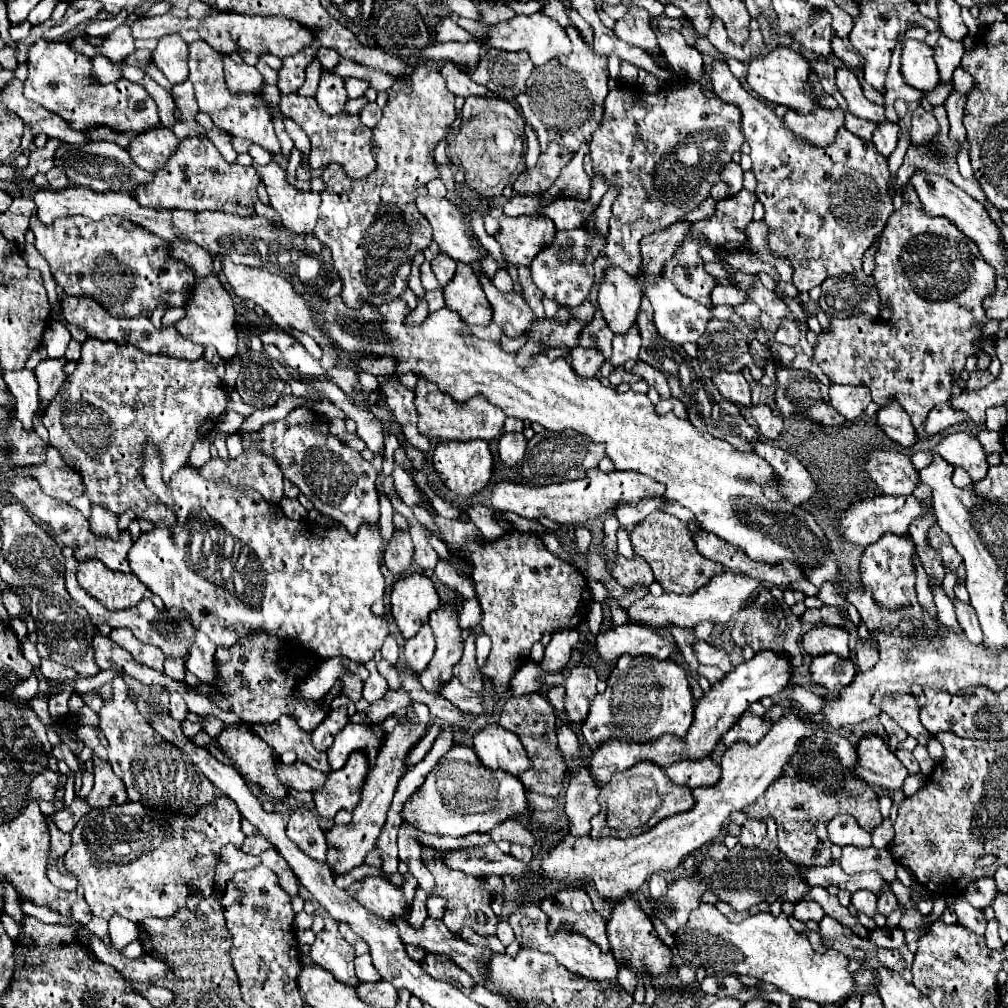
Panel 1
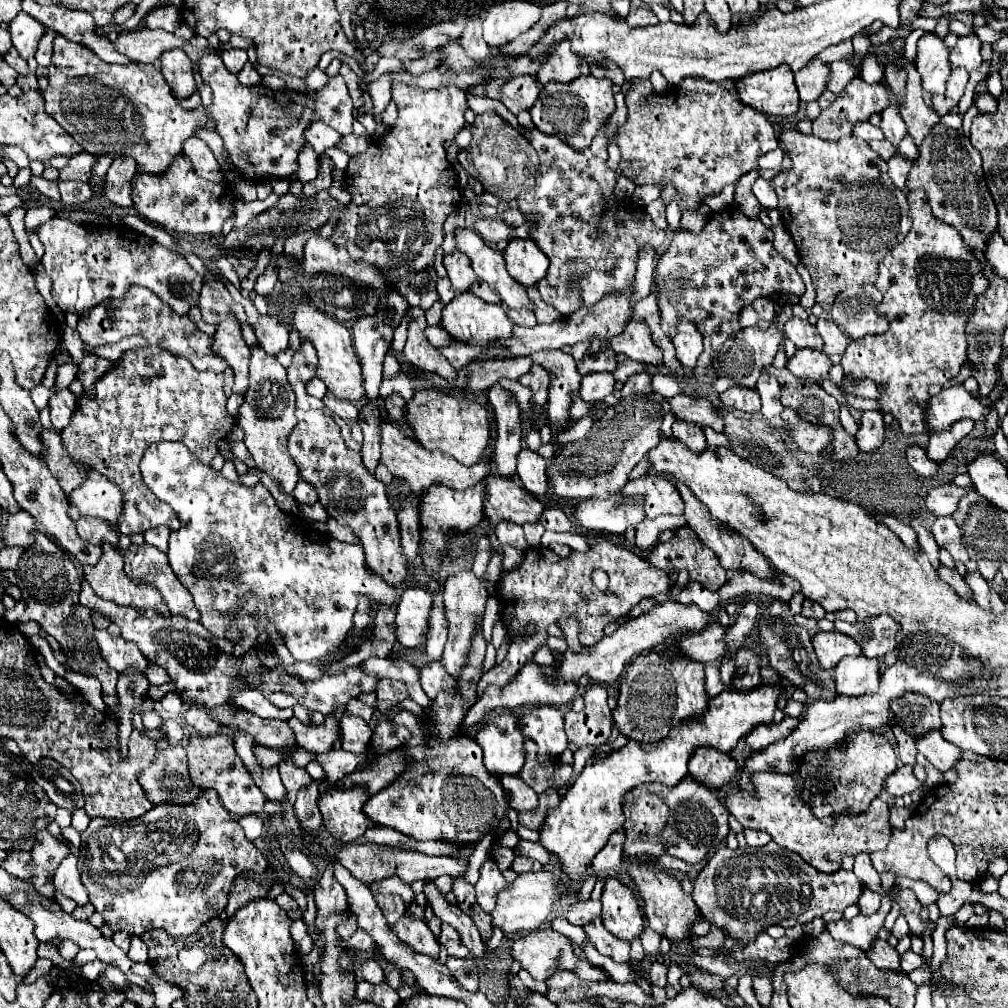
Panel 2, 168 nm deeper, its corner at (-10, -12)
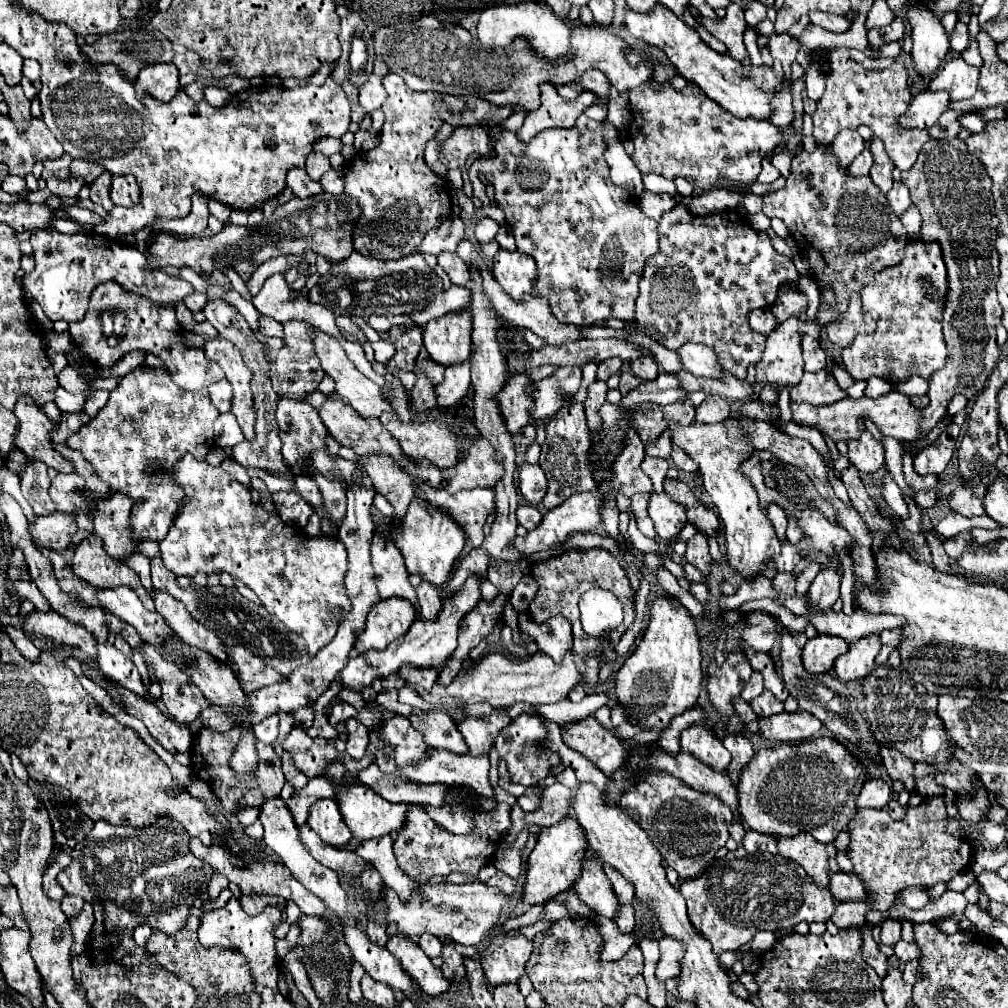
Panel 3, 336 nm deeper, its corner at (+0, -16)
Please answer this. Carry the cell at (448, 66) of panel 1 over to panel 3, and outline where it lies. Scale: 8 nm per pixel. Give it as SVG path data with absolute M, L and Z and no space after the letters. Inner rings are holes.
M581 114L573 128L543 130L529 144L501 124L489 122L485 126L495 142L493 150L497 154L493 160L476 160L470 168L469 178L473 184L479 172L489 178L495 190L495 200L505 212L505 224L517 240L517 250L533 256L537 262L537 280L533 288L539 296L549 300L553 316L577 326L591 326L609 318L621 318L625 322L633 320L639 278L645 260L659 252L659 232L657 222L641 212L635 196L611 184L607 162L603 158L607 148L603 142L603 124Z

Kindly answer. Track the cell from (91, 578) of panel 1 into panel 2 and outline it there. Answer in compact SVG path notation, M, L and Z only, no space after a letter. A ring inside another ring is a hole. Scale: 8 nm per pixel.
M101 544L101 550L103 550L103 554L95 566L91 566L91 564L83 566L83 578L89 582L89 586L95 590L95 594L99 598L113 600L115 604L121 604L121 606L133 606L133 608L141 608L141 610L153 608L157 612L169 614L169 608L167 608L161 592L157 592L157 588L153 588L153 584L133 584L133 580L129 580L129 576L125 576L123 556L121 556L119 548L113 548L111 544Z

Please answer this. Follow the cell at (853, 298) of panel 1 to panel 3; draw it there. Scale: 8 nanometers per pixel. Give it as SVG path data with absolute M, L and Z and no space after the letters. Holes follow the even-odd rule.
M851 294L849 298L849 308L843 314L841 320L829 322L827 326L827 336L833 344L839 348L847 348L859 334L871 334L877 330L877 324L871 316L861 314L861 300L859 294Z

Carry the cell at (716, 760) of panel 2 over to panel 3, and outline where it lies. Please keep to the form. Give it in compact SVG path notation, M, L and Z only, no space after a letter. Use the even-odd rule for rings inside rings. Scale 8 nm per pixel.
M687 728L687 732L681 736L681 750L693 754L715 772L725 772L731 762L729 750L723 746L717 734L707 732L707 728Z

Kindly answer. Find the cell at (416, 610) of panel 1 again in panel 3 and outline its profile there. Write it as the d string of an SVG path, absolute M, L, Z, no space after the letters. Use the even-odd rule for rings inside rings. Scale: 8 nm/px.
M387 598L375 604L367 616L365 632L355 644L357 652L383 650L387 644L403 636L417 620L415 606L405 598Z

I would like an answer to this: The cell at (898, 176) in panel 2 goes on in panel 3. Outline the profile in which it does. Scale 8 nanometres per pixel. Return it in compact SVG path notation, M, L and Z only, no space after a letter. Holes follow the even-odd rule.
M893 182L893 188L887 192L887 200L891 204L891 208L897 212L897 216L901 212L907 210L907 206L911 204L911 198L909 198L909 190L903 182Z

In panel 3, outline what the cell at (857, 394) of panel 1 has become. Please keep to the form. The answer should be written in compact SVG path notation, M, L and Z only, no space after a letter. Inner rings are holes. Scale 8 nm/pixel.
M863 430L859 440L847 442L849 446L849 460L859 472L877 472L885 460L883 446L879 440L873 438L869 430Z

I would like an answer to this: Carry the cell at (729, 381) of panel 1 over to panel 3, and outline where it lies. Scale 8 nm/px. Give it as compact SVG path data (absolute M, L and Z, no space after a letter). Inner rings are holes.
M707 398L707 400L703 400L697 406L695 420L697 422L705 422L705 424L721 422L721 420L725 420L729 416L729 412L731 412L731 402L729 400L723 400L723 398Z

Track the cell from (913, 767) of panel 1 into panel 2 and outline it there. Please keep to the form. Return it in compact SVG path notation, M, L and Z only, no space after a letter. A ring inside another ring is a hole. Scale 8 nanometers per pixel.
M899 766L885 780L885 792L891 796L905 796L905 794L915 792L917 788L923 788L923 784L913 776L911 766Z

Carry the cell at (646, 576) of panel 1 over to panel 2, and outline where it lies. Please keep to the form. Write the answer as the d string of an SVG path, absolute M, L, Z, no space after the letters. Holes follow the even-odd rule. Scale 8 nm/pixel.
M605 540L601 544L591 546L587 552L573 552L567 558L559 558L553 550L543 548L543 546L527 548L523 564L513 572L505 572L501 580L501 588L499 588L501 620L513 638L511 648L503 664L495 666L495 672L485 672L481 676L481 682L477 686L479 696L489 684L505 686L507 682L511 682L515 674L521 670L521 666L527 660L533 660L533 654L537 652L537 648L545 644L547 626L563 618L563 614L577 612L583 624L581 644L595 644L599 642L599 638L603 638L603 628L609 622L625 616L629 608L633 608L643 598L657 596L667 590L669 590L667 572L661 572L659 568L651 568L635 552L623 548L615 540ZM607 560L611 560L609 566L607 566ZM595 568L601 568L603 572L607 572L609 576L607 592L601 592L595 588L593 578L591 578L591 572ZM529 624L537 626L535 636L529 636L527 632Z

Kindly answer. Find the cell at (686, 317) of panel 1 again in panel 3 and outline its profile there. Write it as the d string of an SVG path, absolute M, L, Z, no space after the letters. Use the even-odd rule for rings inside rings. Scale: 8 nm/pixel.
M683 344L679 350L681 370L691 372L693 376L707 376L707 378L721 378L723 368L717 364L717 356L711 348L703 344Z

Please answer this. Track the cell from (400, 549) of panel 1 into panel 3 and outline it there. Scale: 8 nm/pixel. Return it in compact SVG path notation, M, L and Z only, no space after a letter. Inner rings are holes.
M359 456L357 460L369 472L375 490L393 506L393 522L399 526L415 494L411 476L407 476L403 468L395 466L395 460L389 460L389 456L375 456L375 460L363 460L363 456Z

